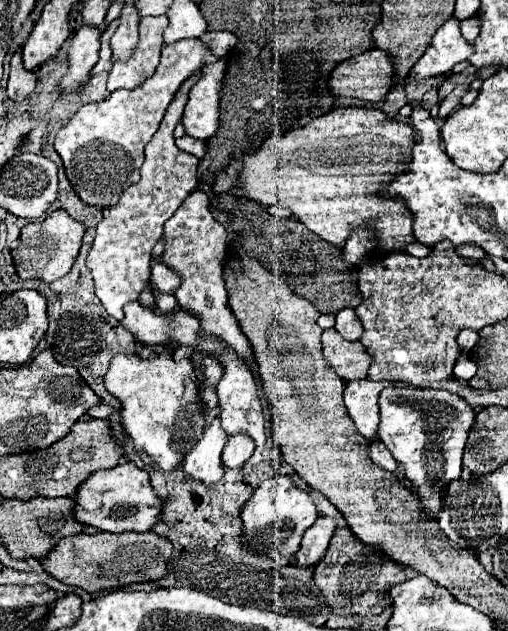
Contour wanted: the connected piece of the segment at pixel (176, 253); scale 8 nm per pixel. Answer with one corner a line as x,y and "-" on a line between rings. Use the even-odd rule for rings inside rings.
195,190
169,218
169,222
165,224
163,238
165,238
163,264
173,268
175,272
181,272
181,280
183,280
181,288
175,292
179,308
183,308
185,312
193,314
199,320
199,336
219,338
221,344
233,350
259,380
251,342
243,334
235,314
229,308
229,296
225,290
223,266
221,266
227,254
227,230
213,218
209,210
209,196
201,190

